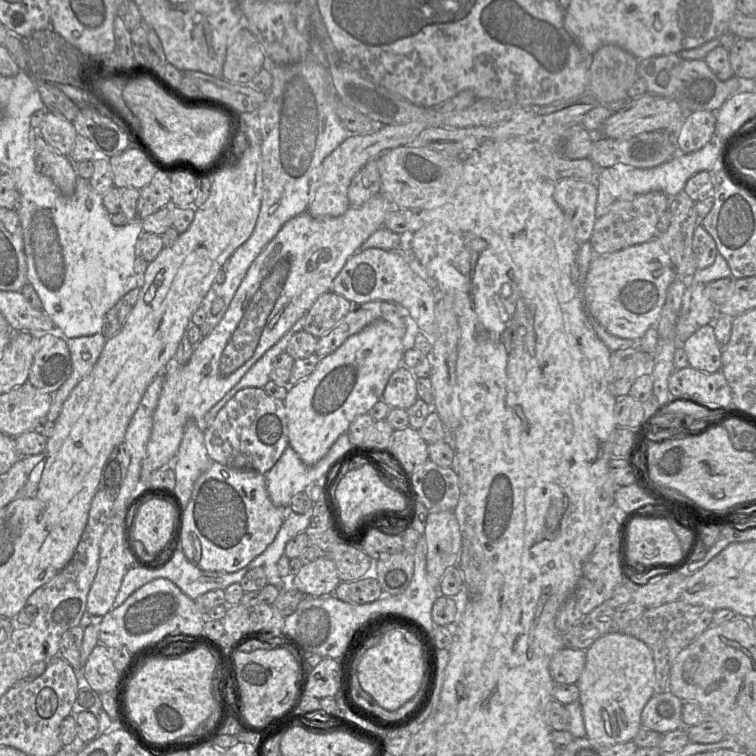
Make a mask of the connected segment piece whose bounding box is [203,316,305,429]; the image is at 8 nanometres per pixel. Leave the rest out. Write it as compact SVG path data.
M305 316L300 318L294 326L246 372L241 380L204 416L203 427L210 424L224 405L240 390L248 387L264 388L270 381L270 373L274 359L286 351L289 341L297 332L303 331Z

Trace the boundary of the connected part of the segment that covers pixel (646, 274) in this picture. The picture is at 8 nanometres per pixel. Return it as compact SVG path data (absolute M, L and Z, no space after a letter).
M659 237L612 253L595 255L583 282L582 296L585 309L611 334L622 339L639 341L645 332L658 321L670 284L677 272L662 247Z

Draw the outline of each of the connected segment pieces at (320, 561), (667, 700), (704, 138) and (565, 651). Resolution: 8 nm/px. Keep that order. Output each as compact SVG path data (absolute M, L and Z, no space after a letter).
M326 555L303 565L299 572L287 581L299 592L312 596L333 595L341 582L334 562Z
M671 692L655 693L641 713L641 726L660 734L682 727L683 701Z
M716 112L687 113L677 139L679 153L690 153L704 147L716 133L716 123Z
M563 647L551 658L549 669L555 684L577 684L585 665L585 651Z

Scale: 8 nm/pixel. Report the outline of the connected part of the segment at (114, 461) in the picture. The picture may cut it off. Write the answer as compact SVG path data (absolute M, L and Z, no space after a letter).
M126 443L116 446L103 467L98 490L105 492L111 499L116 499L126 478L130 460Z

